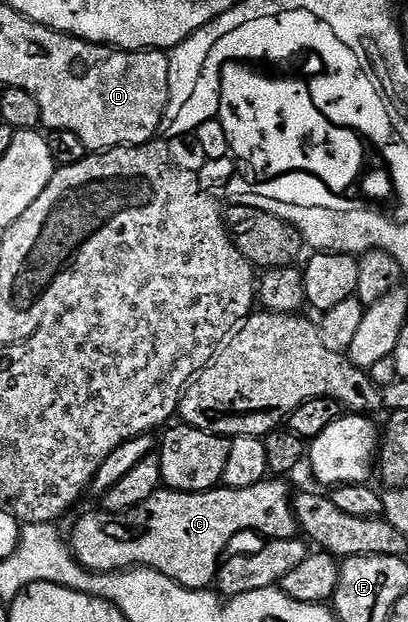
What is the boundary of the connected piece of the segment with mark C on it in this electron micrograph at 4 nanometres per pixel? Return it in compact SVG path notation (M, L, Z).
M263 481L252 485L251 487L228 487L219 486L216 493L214 491L171 491L169 489L159 489L154 492L152 497L148 497L148 501L144 501L139 507L125 512L121 517L112 515L108 511L95 509L91 515L86 515L74 527L74 543L72 539L72 550L74 558L78 560L81 567L85 567L87 571L125 571L131 567L151 567L153 571L164 573L164 577L172 577L172 581L176 581L180 586L187 587L193 591L207 590L215 582L216 572L220 566L220 560L223 558L226 546L237 537L241 531L259 531L260 534L266 535L267 540L271 539L292 539L299 534L298 522L294 517L292 504L292 491L285 487L282 481Z

